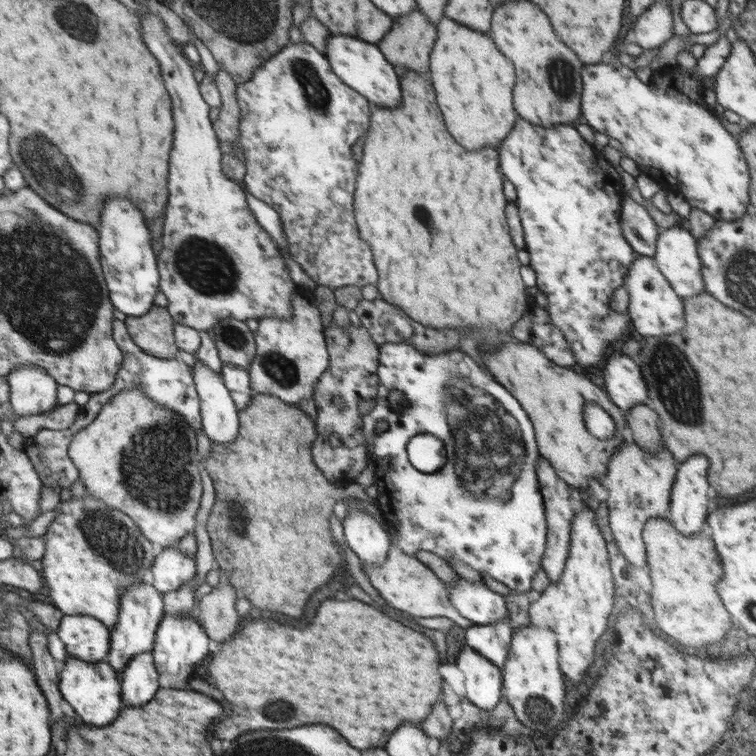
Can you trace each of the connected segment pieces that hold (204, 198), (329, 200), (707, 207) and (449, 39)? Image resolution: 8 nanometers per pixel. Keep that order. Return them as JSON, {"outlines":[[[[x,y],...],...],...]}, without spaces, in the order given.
{"outlines":[[[[144,1],[140,3],[146,8],[145,12],[142,12],[141,20],[145,42],[149,42],[153,54],[161,58],[165,82],[169,86],[169,92],[173,94],[177,118],[177,138],[169,176],[171,204],[167,206],[167,222],[164,222],[165,230],[162,235],[163,249],[159,253],[160,290],[166,295],[167,307],[176,323],[192,326],[200,331],[212,331],[213,327],[226,318],[241,321],[249,318],[259,320],[263,317],[288,319],[292,309],[292,294],[297,292],[295,283],[290,279],[288,268],[277,250],[275,241],[267,236],[267,232],[255,220],[243,185],[225,174],[224,154],[221,153],[219,138],[213,130],[213,121],[209,118],[212,106],[204,99],[200,82],[195,80],[193,74],[196,65],[183,55],[180,45],[168,35],[163,19],[151,13]]],[[[300,41],[296,44],[285,46],[280,53],[274,54],[261,68],[253,73],[251,80],[238,85],[238,101],[242,110],[240,118],[241,134],[239,147],[243,150],[245,164],[253,164],[253,193],[255,198],[262,200],[270,207],[274,207],[281,216],[282,229],[284,237],[288,242],[288,251],[291,253],[293,260],[303,269],[303,272],[315,282],[330,288],[342,286],[369,286],[372,284],[377,286],[379,282],[379,270],[375,266],[375,256],[373,250],[369,250],[369,246],[359,238],[357,226],[353,222],[353,208],[351,208],[351,194],[355,192],[355,182],[357,182],[357,154],[353,154],[353,150],[357,150],[357,142],[361,142],[361,138],[365,138],[367,130],[369,130],[369,114],[373,112],[373,102],[369,102],[368,98],[360,95],[352,87],[347,86],[337,78],[336,74],[331,72],[329,63],[323,58],[316,47],[305,44]]],[[[721,35],[715,43],[705,45],[693,73],[669,69],[667,74],[663,74],[663,82],[657,78],[659,84],[639,81],[633,69],[623,65],[601,63],[581,70],[581,82],[585,82],[585,92],[581,93],[581,116],[585,124],[609,138],[615,138],[623,148],[622,154],[635,162],[642,174],[665,188],[681,192],[690,207],[704,211],[715,220],[726,221],[737,220],[750,209],[748,168],[735,138],[725,131],[717,118],[711,115],[711,109],[703,103],[701,92],[704,88],[699,80],[715,76],[730,53],[730,45],[725,35]]],[[[446,17],[437,23],[429,78],[433,78],[433,86],[437,86],[437,102],[441,102],[441,114],[445,114],[449,130],[453,130],[453,138],[467,150],[497,146],[515,124],[511,104],[511,88],[515,82],[513,66],[491,40],[489,33],[473,30]]]]}

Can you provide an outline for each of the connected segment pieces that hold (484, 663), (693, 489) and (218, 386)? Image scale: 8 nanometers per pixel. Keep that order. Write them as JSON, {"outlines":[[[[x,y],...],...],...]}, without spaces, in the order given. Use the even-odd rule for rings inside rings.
{"outlines":[[[[467,645],[460,648],[456,661],[463,672],[463,698],[485,712],[491,711],[503,691],[500,668]]],[[[697,454],[678,464],[671,490],[667,519],[682,535],[693,538],[705,522],[707,504],[707,460]]],[[[199,360],[193,368],[202,402],[202,429],[210,441],[235,442],[239,436],[239,412],[224,377]]]]}

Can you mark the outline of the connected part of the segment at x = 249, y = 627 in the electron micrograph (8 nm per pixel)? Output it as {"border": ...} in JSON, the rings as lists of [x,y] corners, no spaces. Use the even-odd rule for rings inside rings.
{"border":[[[325,600],[325,602],[321,602],[313,622],[305,624],[303,628],[277,624],[273,620],[243,622],[241,630],[229,642],[217,644],[217,642],[212,641],[210,644],[213,644],[213,660],[211,660],[209,672],[213,672],[211,676],[217,680],[217,688],[229,700],[229,704],[231,704],[229,710],[233,710],[233,714],[229,714],[229,718],[225,718],[225,726],[221,726],[221,738],[241,738],[241,734],[245,734],[245,730],[257,730],[259,726],[269,728],[269,730],[279,730],[279,728],[295,728],[301,724],[327,724],[327,726],[333,726],[333,730],[341,730],[341,734],[345,734],[345,740],[353,742],[353,746],[357,746],[357,750],[365,750],[365,748],[373,748],[375,744],[385,744],[389,734],[403,720],[419,724],[429,714],[431,704],[437,702],[437,698],[441,694],[441,676],[437,674],[439,660],[437,660],[437,652],[433,648],[433,642],[429,638],[425,638],[423,634],[383,616],[379,610],[375,610],[363,602],[357,602],[357,600]],[[271,706],[277,706],[275,718],[265,714]]]}

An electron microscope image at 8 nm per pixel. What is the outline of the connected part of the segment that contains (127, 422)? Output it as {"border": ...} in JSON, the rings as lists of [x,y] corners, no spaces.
{"border":[[[123,390],[105,404],[93,424],[73,437],[68,450],[80,470],[87,494],[103,498],[109,506],[134,518],[139,528],[143,528],[143,534],[158,549],[176,546],[185,534],[195,533],[198,523],[203,482],[199,458],[193,456],[197,450],[197,432],[183,419],[177,411],[158,404],[143,390]]]}

